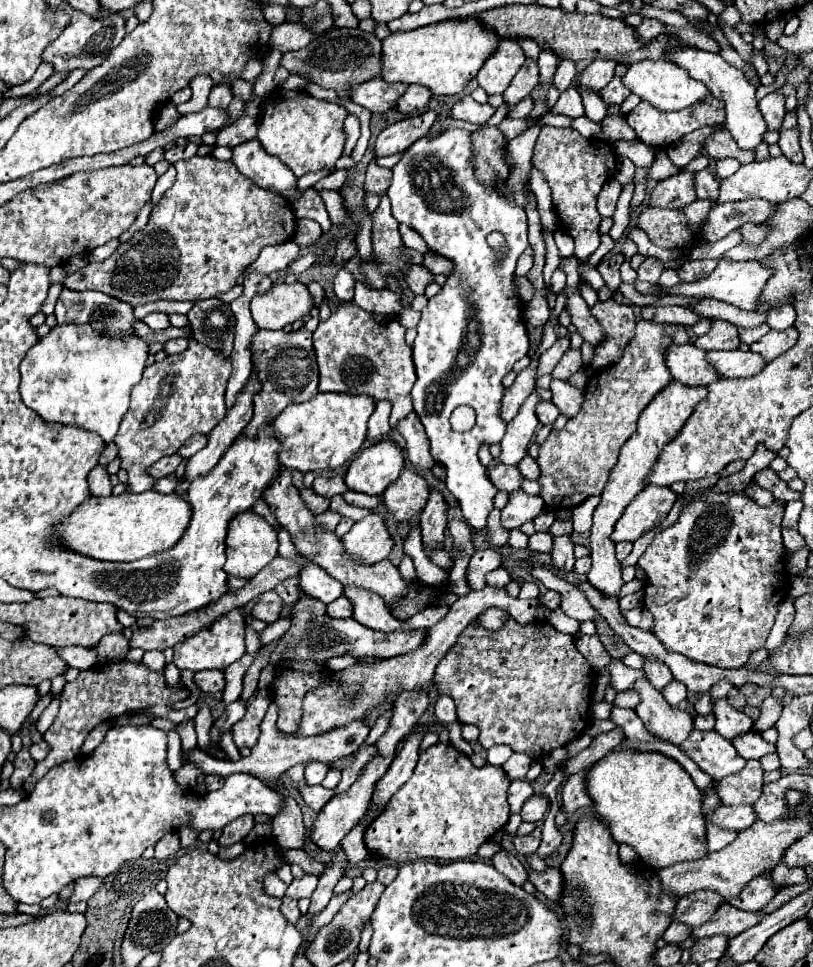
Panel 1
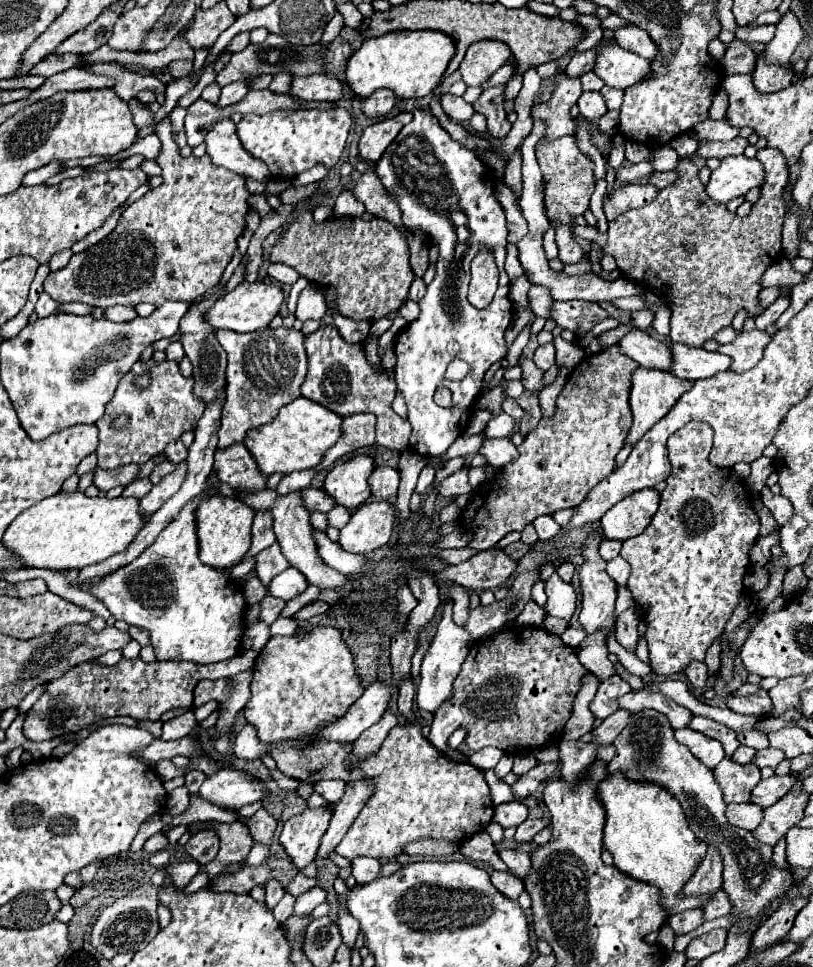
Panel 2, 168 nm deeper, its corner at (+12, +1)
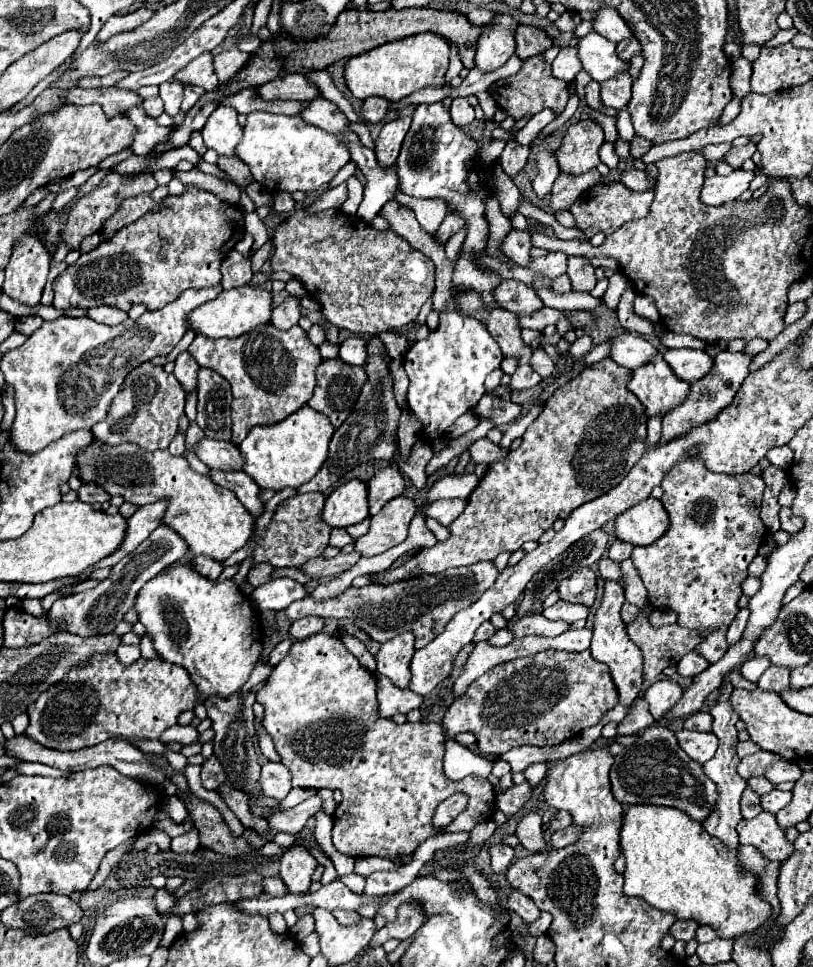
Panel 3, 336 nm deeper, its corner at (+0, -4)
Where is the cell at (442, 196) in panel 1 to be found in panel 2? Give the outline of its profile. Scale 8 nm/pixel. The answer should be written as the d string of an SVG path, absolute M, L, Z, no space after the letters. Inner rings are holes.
M414 110L414 120L406 124L386 148L376 172L388 194L400 204L402 224L408 230L422 232L430 244L438 248L436 276L428 284L426 296L418 302L420 316L404 326L394 350L398 358L394 376L408 406L408 422L412 424L410 448L424 458L434 458L446 454L462 434L474 402L482 392L486 370L508 356L504 332L510 326L514 304L508 298L510 278L504 272L508 244L506 214L494 196L494 170L462 144L454 142L440 126L438 118L426 110ZM460 228L464 228L464 236L458 234ZM480 246L490 246L494 250L500 272L496 296L482 310L474 308L466 298L470 262ZM454 358L470 366L470 372L460 382L452 382L444 376ZM440 386L452 392L450 408L442 408L434 402L434 392Z

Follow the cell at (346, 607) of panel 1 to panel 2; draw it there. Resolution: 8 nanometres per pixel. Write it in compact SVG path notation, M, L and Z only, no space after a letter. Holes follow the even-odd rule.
M316 600L316 602L306 604L294 618L298 618L298 620L310 620L310 618L314 618L314 616L326 614L328 610L330 610L330 604L328 604L328 602L324 602L324 600Z

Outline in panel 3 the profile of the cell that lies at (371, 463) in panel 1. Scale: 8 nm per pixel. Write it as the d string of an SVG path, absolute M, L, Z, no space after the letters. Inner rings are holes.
M352 479L340 487L336 487L324 503L322 519L330 527L350 527L368 517L368 499L366 499L366 483L360 479Z

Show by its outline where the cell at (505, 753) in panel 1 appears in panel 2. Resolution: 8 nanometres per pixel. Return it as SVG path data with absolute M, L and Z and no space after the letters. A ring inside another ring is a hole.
M482 748L482 750L474 752L474 754L468 758L468 762L474 764L476 768L480 768L480 770L486 770L486 768L494 768L496 762L498 762L502 756L504 756L504 752L500 752L498 748Z

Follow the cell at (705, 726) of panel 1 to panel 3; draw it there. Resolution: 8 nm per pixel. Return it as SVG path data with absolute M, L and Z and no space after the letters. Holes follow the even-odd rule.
M660 679L660 681L656 681L654 685L648 687L644 697L650 703L652 717L658 721L658 719L662 719L666 715L666 711L670 707L676 705L676 701L680 701L682 687L672 679Z

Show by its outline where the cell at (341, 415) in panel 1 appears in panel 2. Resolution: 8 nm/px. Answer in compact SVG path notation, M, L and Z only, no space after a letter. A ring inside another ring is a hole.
M300 396L284 408L280 408L276 420L248 432L244 446L250 450L250 454L258 462L258 468L264 474L290 474L296 470L316 468L324 458L326 450L332 448L332 444L336 444L336 438L340 438L342 420L342 416L336 416L322 404L316 404L314 400Z

